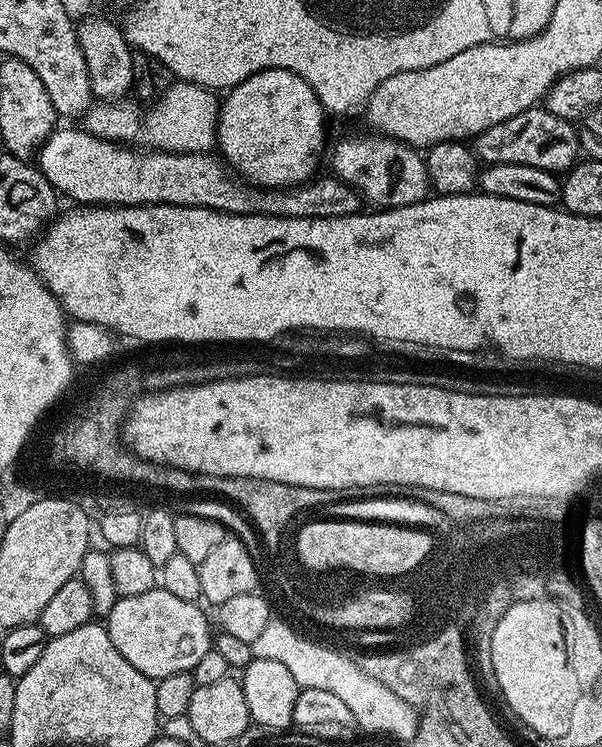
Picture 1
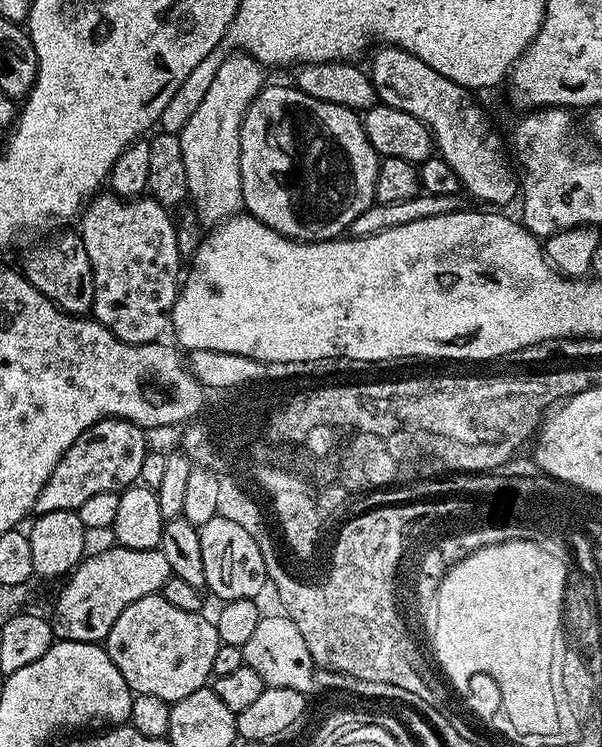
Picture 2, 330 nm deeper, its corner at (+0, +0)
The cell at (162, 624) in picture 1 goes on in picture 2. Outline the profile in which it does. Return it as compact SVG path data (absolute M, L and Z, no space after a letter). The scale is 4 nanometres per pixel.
M160 594L147 596L126 606L126 610L118 614L118 622L114 622L106 641L114 666L122 670L122 678L126 678L135 695L154 694L169 702L186 698L186 694L194 694L194 690L205 687L209 683L214 666L214 654L218 654L220 645L218 630L209 617L207 620L200 612L177 610Z

